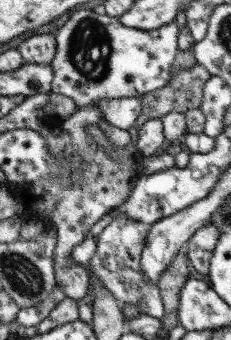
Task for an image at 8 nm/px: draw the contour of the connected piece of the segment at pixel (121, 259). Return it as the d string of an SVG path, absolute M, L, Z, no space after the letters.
M126 216L111 219L109 224L102 229L96 240L94 255L87 263L86 269L89 277L89 290L87 294L77 300L77 309L80 311L79 320L90 324L93 319L94 299L96 299L97 287L106 288L111 296L122 304L136 304L140 314L148 314L150 317L160 319L164 310L158 288L141 273L139 257L145 244L148 224L130 220Z

